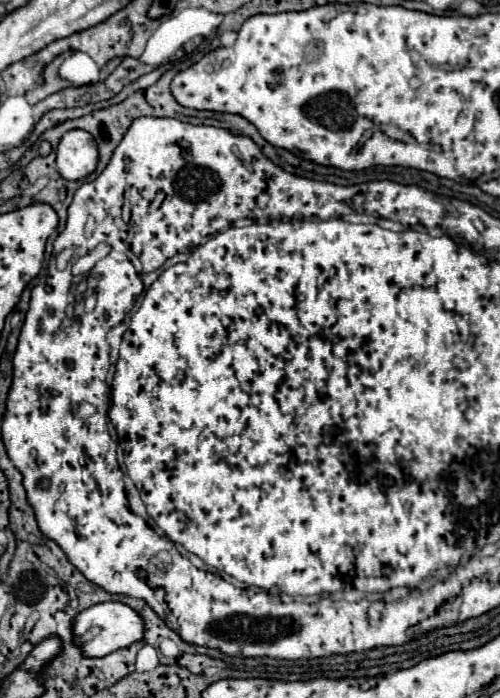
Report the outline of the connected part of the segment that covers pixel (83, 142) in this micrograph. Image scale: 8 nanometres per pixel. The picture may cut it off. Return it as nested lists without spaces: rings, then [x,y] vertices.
[[[68,131],[56,151],[56,167],[64,179],[76,181],[94,173],[98,165],[98,143],[88,131]]]

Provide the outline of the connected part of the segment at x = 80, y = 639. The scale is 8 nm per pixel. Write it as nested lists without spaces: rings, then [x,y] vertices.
[[[108,601],[80,611],[72,619],[72,633],[74,633],[74,643],[82,649],[86,657],[104,657],[116,649],[122,649],[132,645],[134,641],[140,641],[144,637],[144,621],[128,605],[120,601]]]

